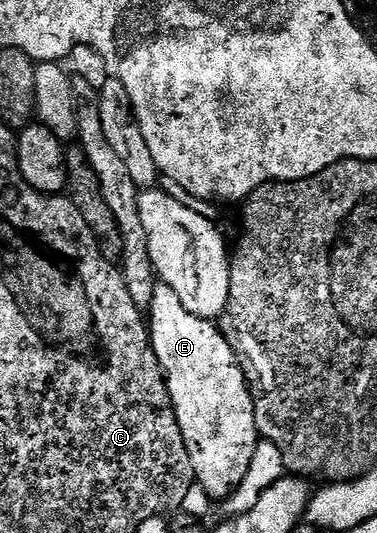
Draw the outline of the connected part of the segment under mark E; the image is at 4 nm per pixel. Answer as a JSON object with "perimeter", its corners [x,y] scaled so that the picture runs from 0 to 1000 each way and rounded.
{"perimeter":[[[414,538],[395,580],[395,621],[401,647],[443,709],[454,758],[464,764],[464,782],[480,799],[501,859],[512,867],[520,902],[562,940],[599,940],[629,919],[629,912],[639,912],[650,889],[660,889],[676,835],[692,824],[676,797],[676,756],[647,685],[578,614],[562,602],[538,600],[523,589],[491,582],[480,559],[469,559],[469,552],[448,538]]]}

